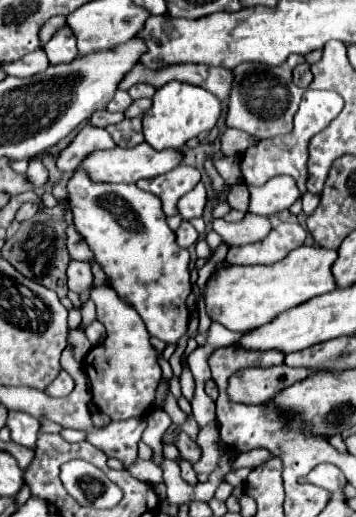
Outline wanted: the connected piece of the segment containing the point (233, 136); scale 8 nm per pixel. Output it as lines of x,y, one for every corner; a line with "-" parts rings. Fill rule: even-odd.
225,129
223,135
221,135
221,151
223,151
223,155
227,155
227,157
239,159
239,157
245,153
245,147
247,147
249,143
255,145
255,143
259,143
259,139
247,135
247,133
239,131
239,129

